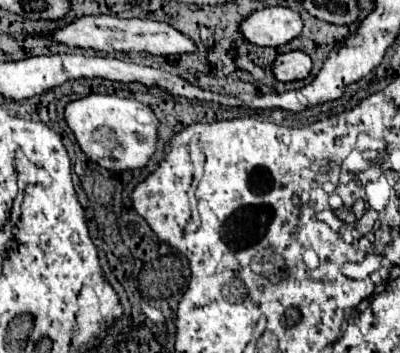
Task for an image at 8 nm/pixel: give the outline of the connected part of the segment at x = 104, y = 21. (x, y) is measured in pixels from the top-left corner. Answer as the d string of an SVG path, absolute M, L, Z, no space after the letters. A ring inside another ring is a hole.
M82 16L76 18L72 24L58 28L48 34L48 40L66 44L68 48L92 48L96 52L148 52L148 54L160 54L160 56L172 56L172 54L186 54L196 50L196 44L174 30L166 22L154 22L154 20L122 20L116 16Z

